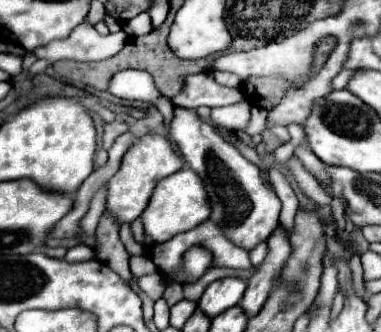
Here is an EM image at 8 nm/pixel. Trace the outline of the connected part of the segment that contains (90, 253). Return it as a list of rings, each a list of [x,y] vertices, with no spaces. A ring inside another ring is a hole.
[[[76,244],[66,254],[68,262],[82,262],[82,260],[94,260],[94,258],[96,258],[96,250],[86,244]]]

